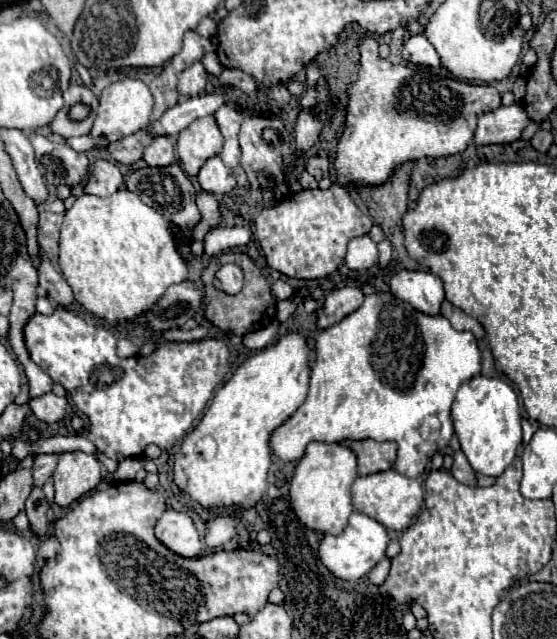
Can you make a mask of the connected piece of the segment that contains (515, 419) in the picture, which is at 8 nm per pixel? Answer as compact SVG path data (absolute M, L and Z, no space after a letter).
M474 376L472 380L460 386L450 416L454 432L460 440L460 448L466 454L470 466L486 476L500 476L514 460L516 448L522 442L520 406L512 386L508 386L500 378Z

